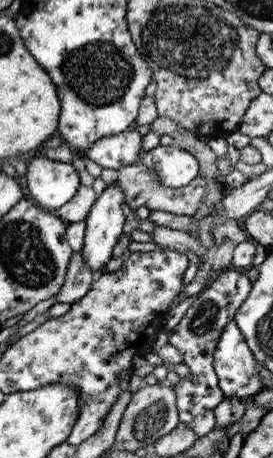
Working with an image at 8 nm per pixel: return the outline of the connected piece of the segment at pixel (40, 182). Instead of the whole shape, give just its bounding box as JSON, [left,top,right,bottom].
[23,157,80,212]

